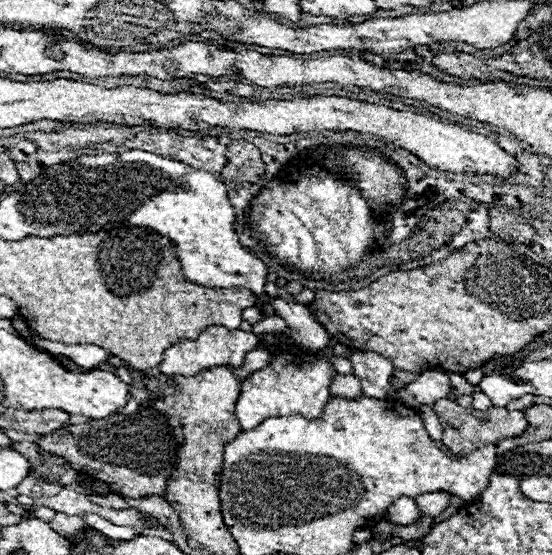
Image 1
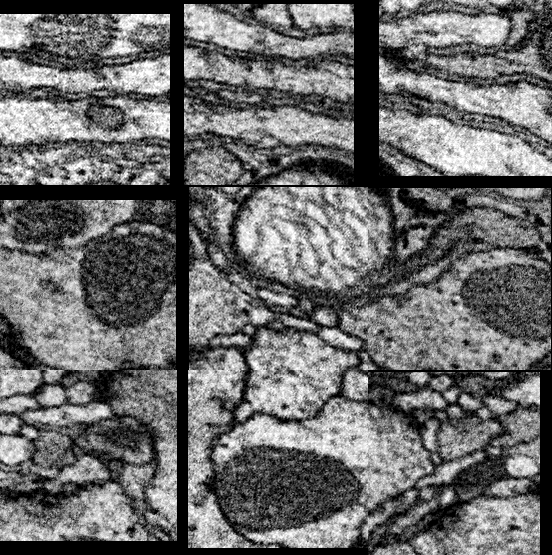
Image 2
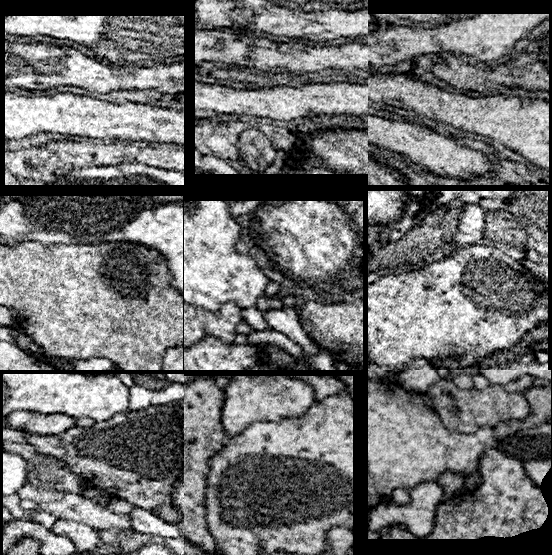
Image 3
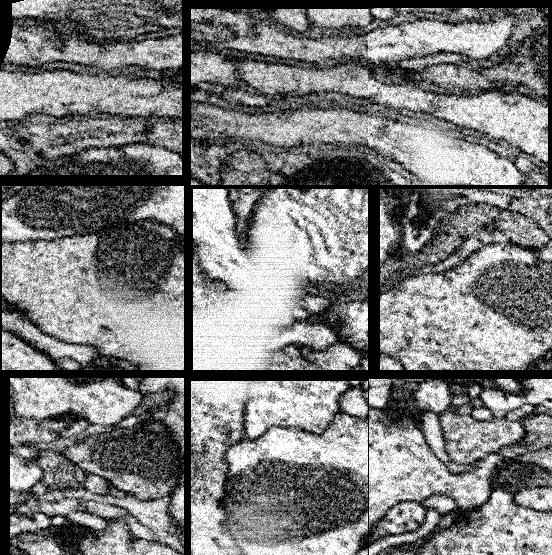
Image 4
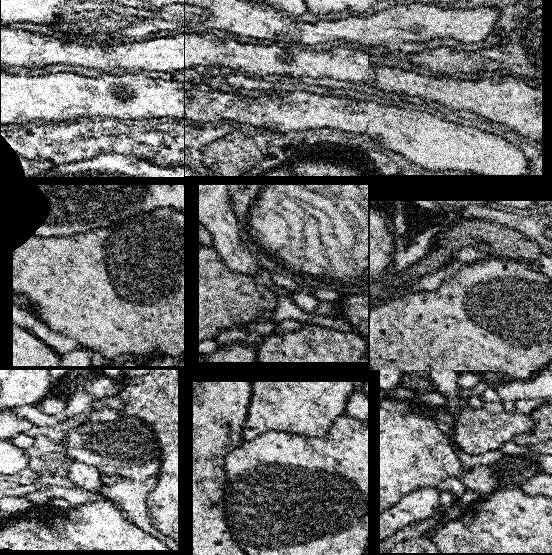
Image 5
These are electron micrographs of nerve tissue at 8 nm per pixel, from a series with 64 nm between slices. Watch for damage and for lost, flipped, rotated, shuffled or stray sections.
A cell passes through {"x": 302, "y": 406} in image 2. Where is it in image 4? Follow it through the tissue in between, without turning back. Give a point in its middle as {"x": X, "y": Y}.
{"x": 300, "y": 392}

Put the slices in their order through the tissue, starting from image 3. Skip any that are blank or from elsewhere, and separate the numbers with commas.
3, 1, 4, 5, 2

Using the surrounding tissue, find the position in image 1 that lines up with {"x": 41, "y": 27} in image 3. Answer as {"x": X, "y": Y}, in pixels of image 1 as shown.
{"x": 36, "y": 12}

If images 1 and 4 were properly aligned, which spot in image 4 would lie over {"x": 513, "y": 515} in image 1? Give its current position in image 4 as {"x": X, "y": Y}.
{"x": 513, "y": 524}

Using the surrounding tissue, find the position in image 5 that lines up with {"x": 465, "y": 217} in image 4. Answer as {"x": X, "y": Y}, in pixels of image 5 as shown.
{"x": 454, "y": 229}

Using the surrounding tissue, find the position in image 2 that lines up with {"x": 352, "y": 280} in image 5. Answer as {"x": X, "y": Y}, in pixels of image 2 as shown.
{"x": 341, "y": 290}

